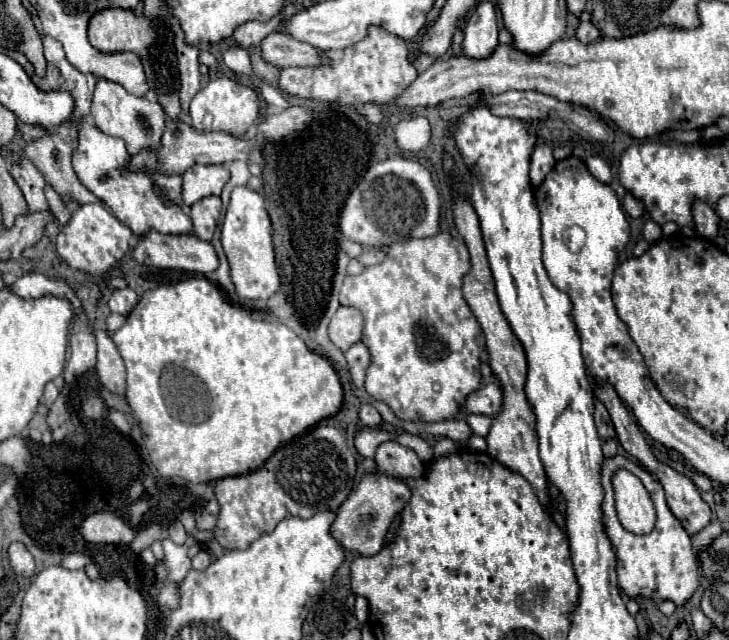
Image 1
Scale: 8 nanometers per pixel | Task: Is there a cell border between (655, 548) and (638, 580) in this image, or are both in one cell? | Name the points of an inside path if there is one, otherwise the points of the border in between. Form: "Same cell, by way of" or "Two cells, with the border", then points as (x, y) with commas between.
Same cell, by way of (634, 568)

